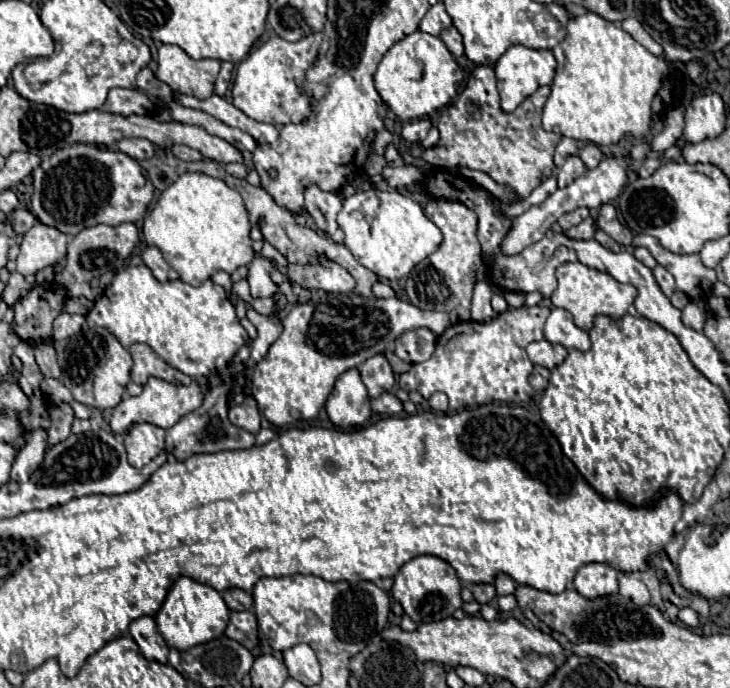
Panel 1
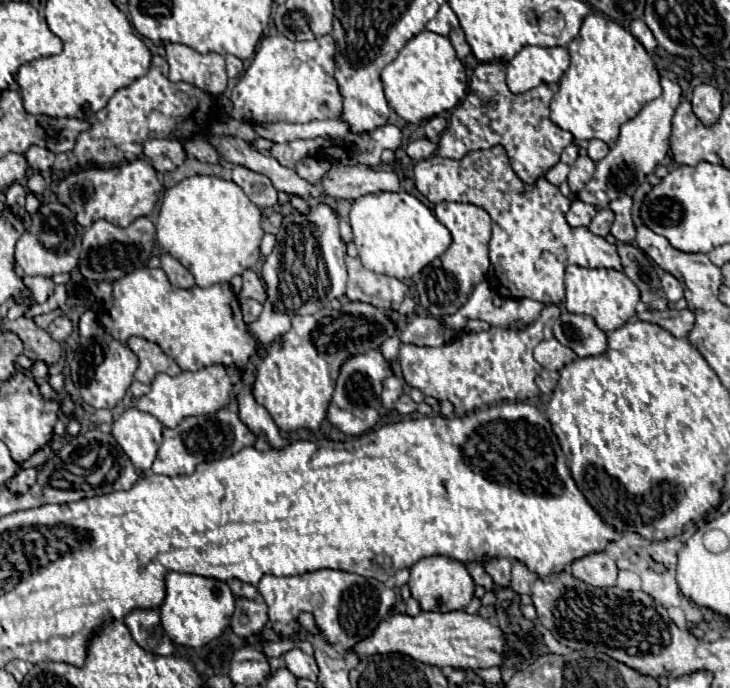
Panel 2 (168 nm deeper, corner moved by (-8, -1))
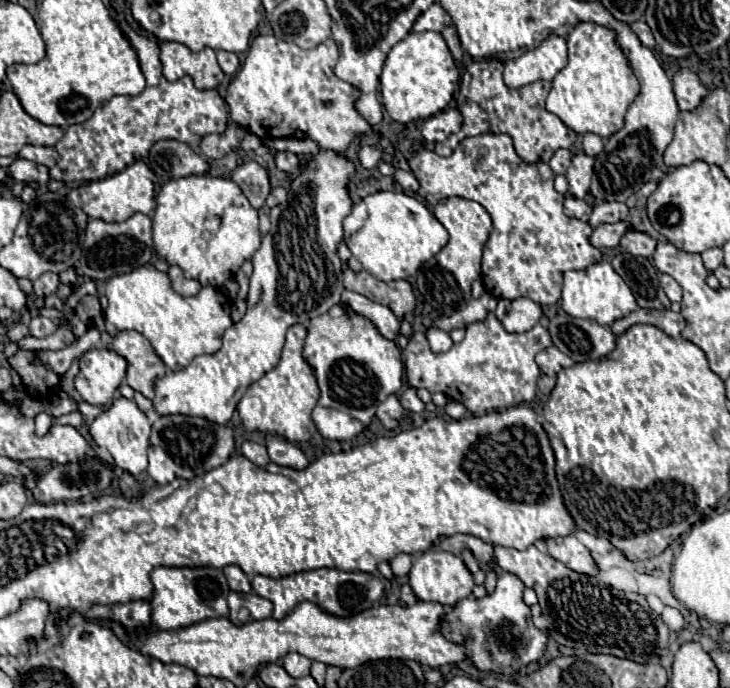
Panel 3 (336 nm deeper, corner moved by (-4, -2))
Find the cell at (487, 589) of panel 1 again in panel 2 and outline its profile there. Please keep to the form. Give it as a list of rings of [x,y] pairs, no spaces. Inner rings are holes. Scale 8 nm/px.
[[[469,562],[469,564],[467,564],[467,570],[469,570],[471,578],[473,578],[479,586],[483,586],[485,590],[493,590],[493,580],[491,580],[491,576],[485,572],[485,568],[483,568],[479,562]]]

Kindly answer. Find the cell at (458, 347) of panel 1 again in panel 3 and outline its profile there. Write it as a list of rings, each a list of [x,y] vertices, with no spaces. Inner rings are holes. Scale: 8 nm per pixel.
[[[489,313],[485,321],[471,323],[465,329],[465,339],[455,343],[447,353],[433,353],[425,333],[413,333],[403,349],[407,381],[411,387],[425,387],[429,393],[445,393],[449,399],[465,405],[467,411],[489,411],[531,403],[541,373],[535,355],[551,345],[547,327],[549,319],[543,315],[529,331],[507,333],[495,315]]]

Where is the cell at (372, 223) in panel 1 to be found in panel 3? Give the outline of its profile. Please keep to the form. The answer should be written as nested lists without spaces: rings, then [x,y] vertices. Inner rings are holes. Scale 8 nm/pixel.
[[[377,191],[367,195],[343,221],[345,243],[375,279],[409,279],[415,271],[447,245],[447,231],[435,215],[417,199],[401,191]]]

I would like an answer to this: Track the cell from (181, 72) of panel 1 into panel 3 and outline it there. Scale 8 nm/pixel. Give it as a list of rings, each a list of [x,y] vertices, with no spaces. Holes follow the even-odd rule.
[[[167,43],[161,45],[161,63],[163,75],[167,81],[177,81],[189,75],[197,89],[217,89],[223,81],[223,71],[217,63],[215,51],[205,47],[203,51],[191,51],[181,43]]]

